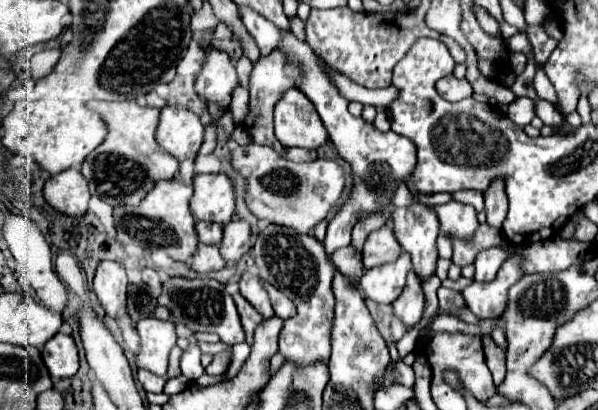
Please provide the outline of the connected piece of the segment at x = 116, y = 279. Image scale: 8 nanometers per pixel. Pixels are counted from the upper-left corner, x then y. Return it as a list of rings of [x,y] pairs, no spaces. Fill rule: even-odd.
[[[100,261],[94,275],[94,293],[108,315],[116,317],[118,309],[126,305],[126,271],[116,261]]]

